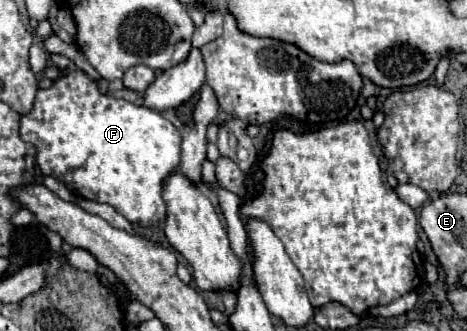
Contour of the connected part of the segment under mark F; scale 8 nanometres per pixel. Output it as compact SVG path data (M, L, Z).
M75 70L53 80L51 88L37 90L33 110L21 116L21 138L37 148L35 162L41 172L63 182L75 196L111 204L129 222L139 226L155 226L165 218L161 188L165 176L177 170L181 162L181 136L159 112L103 94L95 80L91 80L83 70Z

